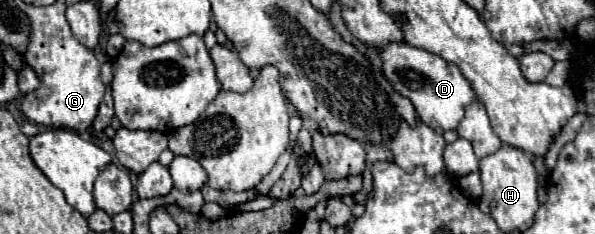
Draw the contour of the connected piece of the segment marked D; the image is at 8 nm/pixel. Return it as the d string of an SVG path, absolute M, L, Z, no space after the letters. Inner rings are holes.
M390 43L388 47L380 49L380 57L386 79L394 83L400 95L408 97L414 103L422 123L436 129L436 133L440 135L448 129L456 129L456 125L464 117L464 109L476 99L470 81L460 73L460 69L438 55L416 49L408 43Z

